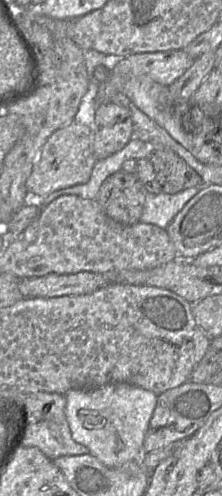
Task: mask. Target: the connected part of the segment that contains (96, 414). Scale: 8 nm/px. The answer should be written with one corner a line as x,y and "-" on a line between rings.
128,383
107,384
93,389
73,389
64,395
65,416
72,439
86,446
90,454
112,468
140,460
157,395

